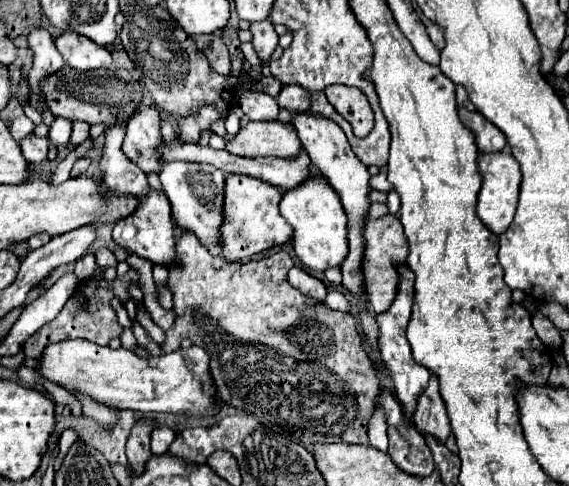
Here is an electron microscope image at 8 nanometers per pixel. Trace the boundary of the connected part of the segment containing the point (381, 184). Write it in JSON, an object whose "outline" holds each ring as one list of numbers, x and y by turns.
{"outline":[[385,169,381,173,377,173,375,177,371,177,371,187,377,189,377,191,385,191,385,193,393,191,391,183,387,183,387,171]]}

